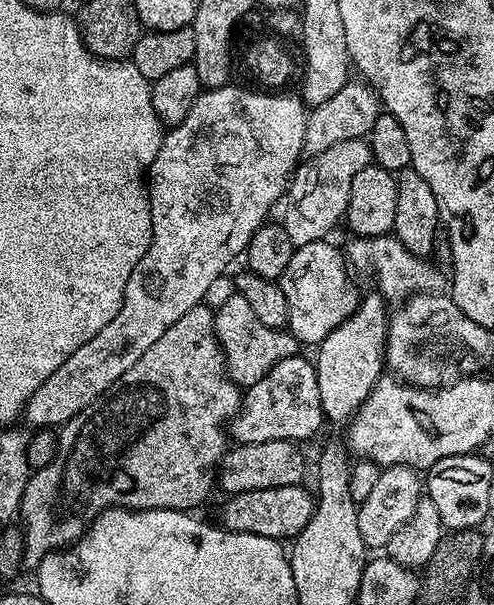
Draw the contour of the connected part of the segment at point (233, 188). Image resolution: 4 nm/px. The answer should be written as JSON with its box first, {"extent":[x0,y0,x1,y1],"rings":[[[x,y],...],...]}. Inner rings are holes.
{"extent":[25,83,308,429],"rings":[[[228,83],[222,85],[220,89],[200,92],[193,107],[189,107],[189,115],[185,115],[183,122],[170,126],[166,130],[163,146],[161,151],[157,151],[157,159],[153,159],[147,181],[147,193],[151,197],[151,242],[149,247],[137,263],[137,267],[133,267],[133,275],[129,275],[129,283],[125,283],[125,295],[117,315],[113,315],[113,319],[109,323],[105,323],[105,327],[101,327],[101,331],[97,331],[97,335],[93,335],[93,339],[89,339],[89,343],[81,343],[81,347],[77,347],[77,351],[73,351],[73,355],[69,355],[69,359],[65,359],[65,363],[61,363],[61,367],[57,367],[57,371],[53,371],[53,375],[49,375],[49,379],[45,379],[45,383],[41,383],[41,387],[27,401],[25,421],[27,417],[31,427],[35,429],[62,427],[68,421],[72,421],[81,411],[90,409],[91,404],[99,397],[104,397],[109,391],[109,387],[113,387],[113,383],[117,383],[117,379],[121,379],[121,375],[125,375],[125,371],[129,371],[129,367],[133,367],[133,363],[137,363],[137,359],[141,359],[141,355],[145,355],[145,351],[149,351],[149,347],[153,347],[153,343],[157,343],[157,339],[161,339],[161,335],[165,335],[165,331],[169,331],[169,327],[173,327],[173,323],[177,323],[177,319],[181,319],[181,315],[185,315],[185,311],[201,304],[206,298],[203,296],[214,287],[215,280],[230,267],[231,260],[234,257],[242,258],[246,254],[247,244],[252,233],[256,233],[270,218],[267,216],[270,215],[275,200],[278,197],[280,200],[286,194],[287,186],[304,156],[303,140],[305,139],[308,110],[298,96],[295,96],[296,98],[279,97],[283,95],[272,95],[267,91],[254,93],[251,89],[242,89],[241,86],[235,84]]]}

